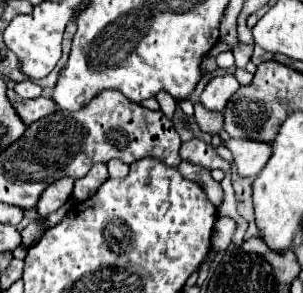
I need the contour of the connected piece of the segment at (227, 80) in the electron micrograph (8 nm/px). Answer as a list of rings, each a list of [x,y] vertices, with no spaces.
[[[222,74],[222,76],[214,76],[206,88],[202,90],[198,102],[212,112],[222,112],[224,104],[230,100],[230,96],[240,88],[238,80],[234,78],[234,74]]]

